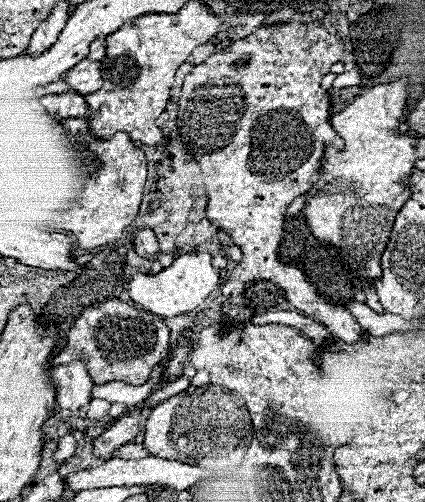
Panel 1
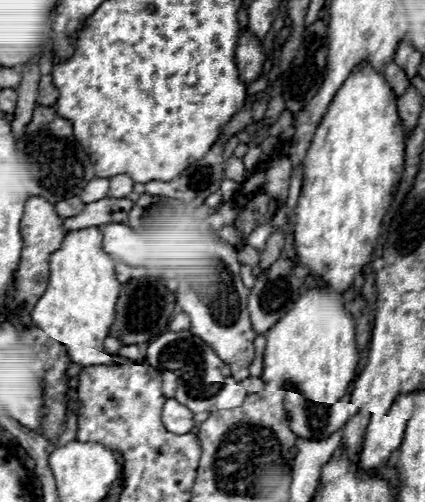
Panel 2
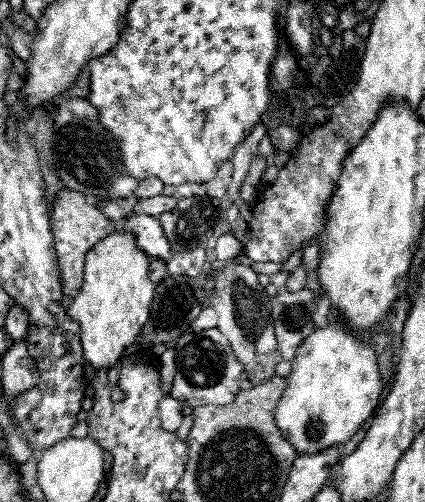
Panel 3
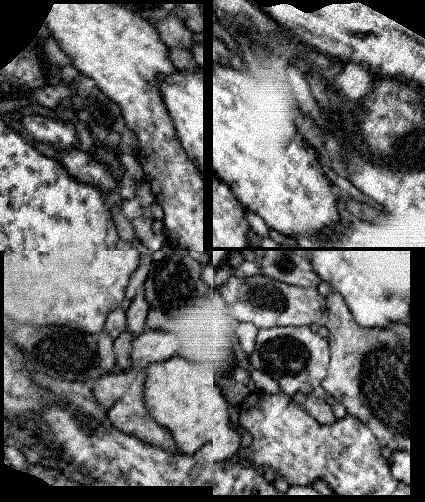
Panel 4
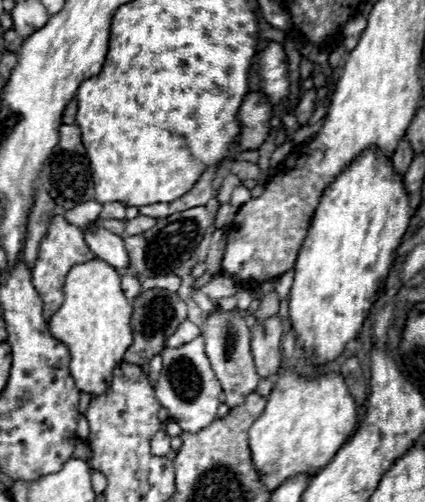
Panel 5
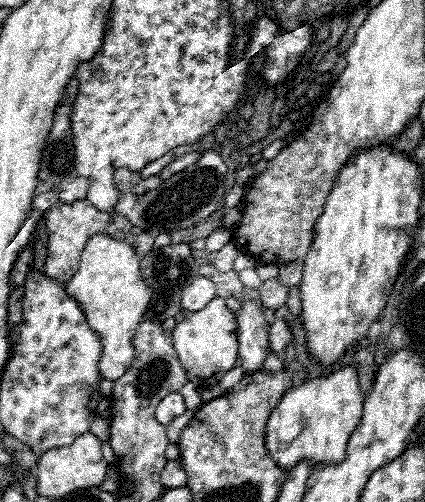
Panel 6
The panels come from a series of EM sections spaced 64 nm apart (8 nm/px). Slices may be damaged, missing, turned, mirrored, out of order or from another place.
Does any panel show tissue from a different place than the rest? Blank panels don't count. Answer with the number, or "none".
1

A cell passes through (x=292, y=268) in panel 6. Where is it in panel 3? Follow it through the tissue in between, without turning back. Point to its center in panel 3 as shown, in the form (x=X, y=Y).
(x=310, y=256)

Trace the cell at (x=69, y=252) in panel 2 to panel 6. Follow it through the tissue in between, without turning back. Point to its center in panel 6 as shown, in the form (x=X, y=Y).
(x=110, y=286)

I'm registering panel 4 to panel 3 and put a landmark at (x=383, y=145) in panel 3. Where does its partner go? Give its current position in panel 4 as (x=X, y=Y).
(x=182, y=107)

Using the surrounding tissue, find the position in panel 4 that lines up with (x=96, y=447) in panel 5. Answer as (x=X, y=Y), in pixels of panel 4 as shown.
(x=292, y=468)

